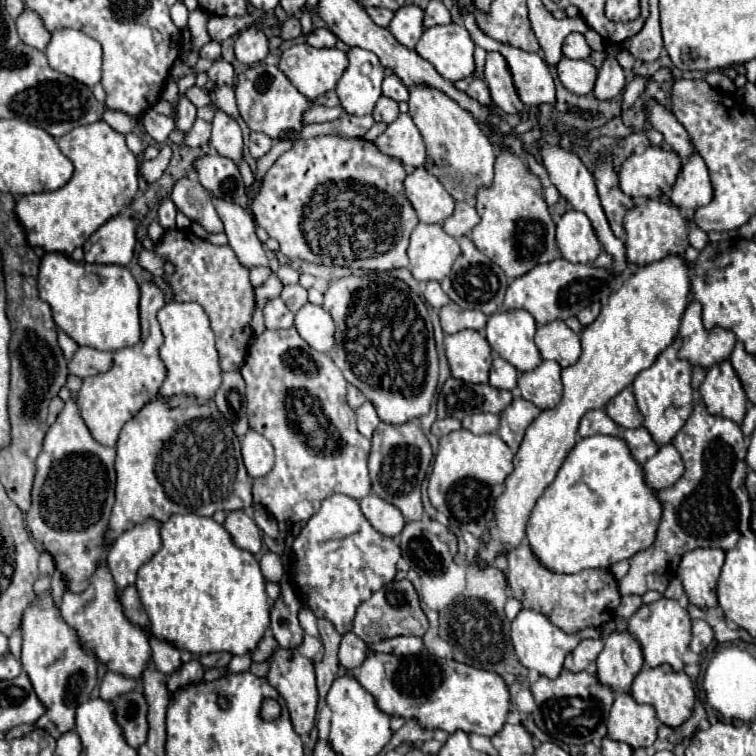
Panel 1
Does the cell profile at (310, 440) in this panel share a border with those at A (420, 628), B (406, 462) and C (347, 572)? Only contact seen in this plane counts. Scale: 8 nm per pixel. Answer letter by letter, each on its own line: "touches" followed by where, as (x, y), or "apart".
A: apart
B: touches (367, 466)
C: touches (330, 496)

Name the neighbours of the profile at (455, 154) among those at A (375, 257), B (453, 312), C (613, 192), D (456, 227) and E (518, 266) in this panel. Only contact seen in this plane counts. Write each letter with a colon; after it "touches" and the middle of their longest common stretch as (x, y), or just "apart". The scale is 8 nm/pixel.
A: apart
B: apart
C: apart
D: touches (465, 202)
E: touches (491, 183)

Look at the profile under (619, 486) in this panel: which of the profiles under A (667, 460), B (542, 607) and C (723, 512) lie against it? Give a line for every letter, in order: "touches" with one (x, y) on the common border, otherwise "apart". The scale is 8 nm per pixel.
A: touches (645, 481)
B: touches (553, 570)
C: touches (656, 530)

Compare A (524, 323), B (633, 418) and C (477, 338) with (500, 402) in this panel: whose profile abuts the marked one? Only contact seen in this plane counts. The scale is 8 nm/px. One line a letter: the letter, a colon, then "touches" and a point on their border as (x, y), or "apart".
A: apart
B: apart
C: touches (468, 382)

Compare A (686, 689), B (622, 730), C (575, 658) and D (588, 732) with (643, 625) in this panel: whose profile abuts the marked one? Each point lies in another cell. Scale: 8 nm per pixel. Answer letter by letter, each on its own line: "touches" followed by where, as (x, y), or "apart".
A: touches (664, 664)
B: apart
C: apart
D: apart

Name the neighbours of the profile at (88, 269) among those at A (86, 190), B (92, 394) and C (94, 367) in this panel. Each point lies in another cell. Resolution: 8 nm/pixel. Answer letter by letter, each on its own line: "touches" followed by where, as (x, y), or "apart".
A: touches (58, 252)
B: touches (138, 321)
C: touches (95, 348)

